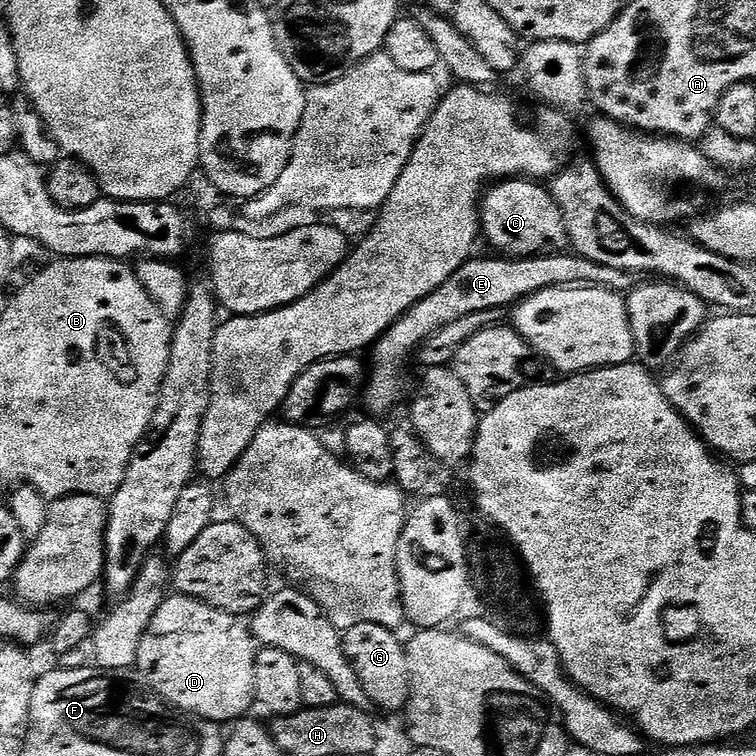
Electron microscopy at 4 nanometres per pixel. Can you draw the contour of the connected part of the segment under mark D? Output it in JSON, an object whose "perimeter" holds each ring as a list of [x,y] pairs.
{"perimeter":[[[172,594],[164,599],[160,606],[158,606],[157,613],[154,614],[153,621],[150,622],[149,628],[145,632],[145,636],[138,646],[138,656],[135,667],[138,669],[139,675],[142,677],[143,683],[151,688],[153,693],[161,701],[167,702],[171,707],[190,716],[199,716],[202,720],[213,720],[214,723],[224,726],[227,725],[227,720],[231,722],[239,722],[249,715],[248,712],[257,703],[256,687],[254,686],[254,672],[256,666],[256,653],[258,651],[257,641],[254,639],[249,625],[245,623],[239,616],[231,616],[222,610],[218,610],[214,606],[204,604],[200,600],[195,600],[189,596],[181,596],[179,594]]]}

